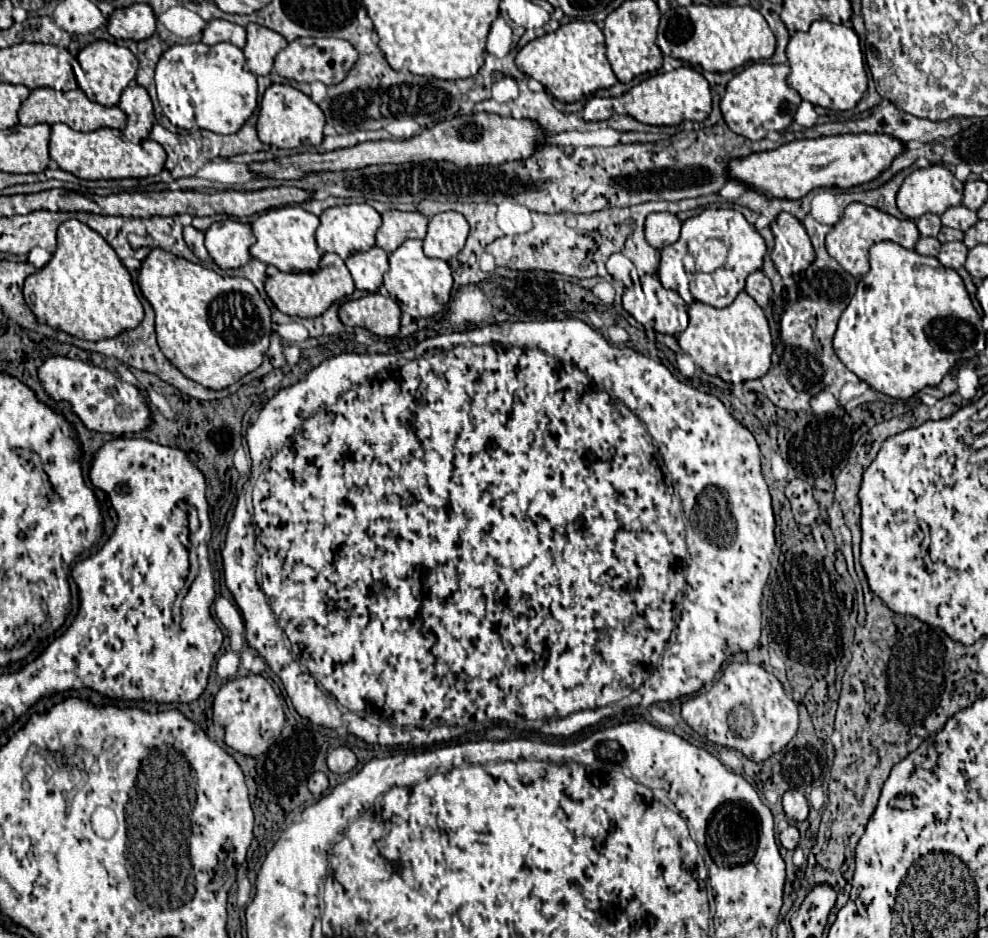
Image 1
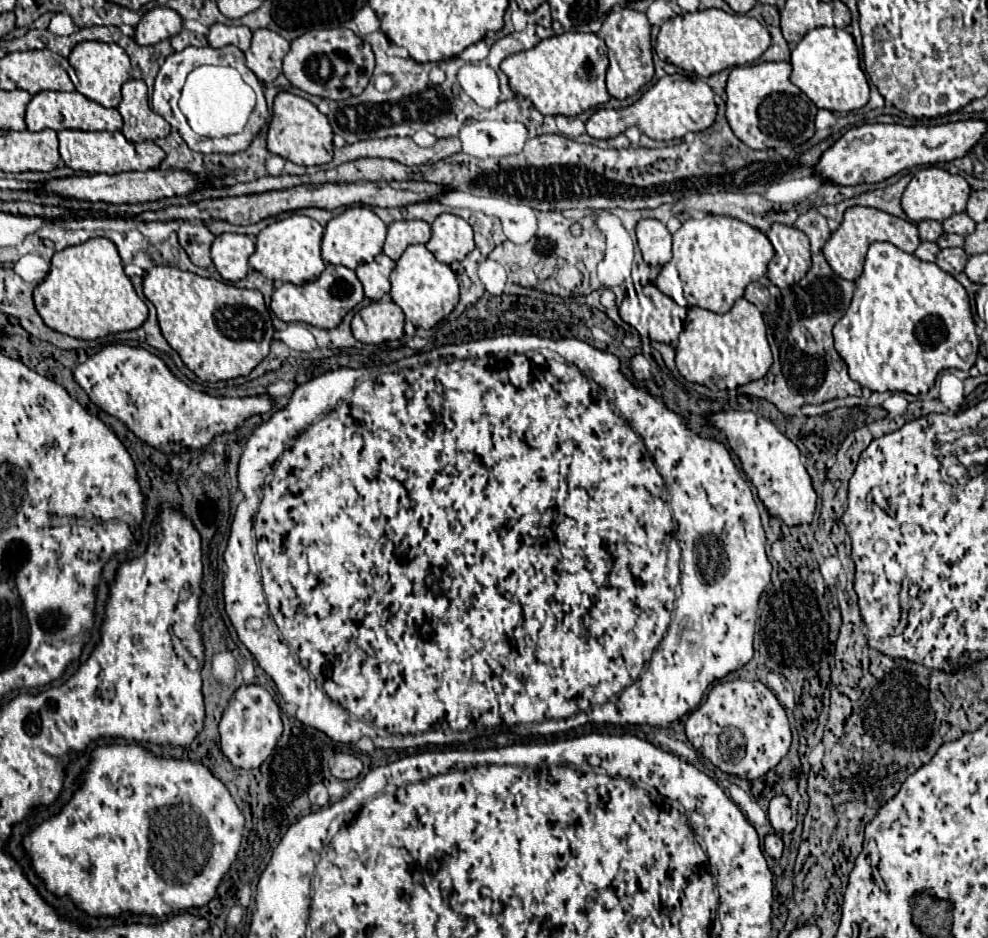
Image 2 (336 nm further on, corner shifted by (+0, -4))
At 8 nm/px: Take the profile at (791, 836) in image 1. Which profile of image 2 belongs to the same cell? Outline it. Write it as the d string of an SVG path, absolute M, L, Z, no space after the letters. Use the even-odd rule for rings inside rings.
M769 834L765 840L763 840L763 848L765 852L771 856L771 858L781 858L783 854L783 840L777 836L777 834Z

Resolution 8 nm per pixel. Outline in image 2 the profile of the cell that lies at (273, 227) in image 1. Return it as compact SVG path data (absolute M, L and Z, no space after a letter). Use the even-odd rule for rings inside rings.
M291 214L287 218L275 220L267 228L263 228L263 232L257 234L255 252L249 258L249 266L261 272L263 276L279 282L303 284L309 280L317 280L325 270L325 262L321 258L321 236L323 228L313 218Z

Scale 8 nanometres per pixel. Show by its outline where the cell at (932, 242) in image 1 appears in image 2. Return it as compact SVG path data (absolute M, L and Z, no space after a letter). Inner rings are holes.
M921 242L919 248L913 252L919 260L925 260L925 262L935 262L937 254L939 254L939 246L935 242Z

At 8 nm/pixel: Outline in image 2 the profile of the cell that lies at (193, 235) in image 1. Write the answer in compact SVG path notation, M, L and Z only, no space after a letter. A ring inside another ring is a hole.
M181 222L177 236L195 266L207 268L211 264L209 248L211 248L211 242L215 236L207 230L207 226L203 222Z

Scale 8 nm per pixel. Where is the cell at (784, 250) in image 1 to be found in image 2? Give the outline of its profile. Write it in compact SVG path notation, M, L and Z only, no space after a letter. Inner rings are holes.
M773 224L767 232L767 238L775 248L775 256L769 262L767 278L781 290L791 288L811 268L809 240L799 228L785 224Z

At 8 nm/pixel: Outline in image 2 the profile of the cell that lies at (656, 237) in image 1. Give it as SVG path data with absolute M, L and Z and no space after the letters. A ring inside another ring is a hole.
M655 218L639 220L637 242L647 264L663 266L671 260L671 232L663 222Z

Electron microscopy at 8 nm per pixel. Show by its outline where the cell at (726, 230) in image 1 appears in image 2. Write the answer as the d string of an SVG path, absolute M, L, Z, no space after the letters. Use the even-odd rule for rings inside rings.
M707 214L701 218L689 218L672 234L672 254L672 259L661 268L656 278L657 288L686 309L699 306L723 314L743 296L747 284L765 276L775 250L769 238L757 228L735 218Z

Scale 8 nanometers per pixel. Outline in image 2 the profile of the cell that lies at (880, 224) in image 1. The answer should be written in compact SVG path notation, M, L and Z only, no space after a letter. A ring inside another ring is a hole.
M853 206L845 212L843 222L839 224L839 228L831 234L831 238L825 242L823 246L823 254L825 260L829 262L829 266L833 268L835 274L839 274L845 280L857 280L863 270L863 262L865 262L865 254L869 244L877 242L877 240L889 240L893 246L901 248L903 252L915 252L915 248L921 244L919 234L917 234L917 224L909 222L909 220L901 220L897 216L891 216L887 212L881 212L877 208L865 208L865 206ZM843 264L847 266L847 274L843 274Z

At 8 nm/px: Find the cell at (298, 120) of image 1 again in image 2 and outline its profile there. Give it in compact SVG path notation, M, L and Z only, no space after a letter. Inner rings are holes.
M279 92L273 104L273 118L269 124L267 148L269 152L285 160L291 160L295 164L303 164L303 166L327 164L333 158L333 130L327 116L321 114L315 104L291 92Z

